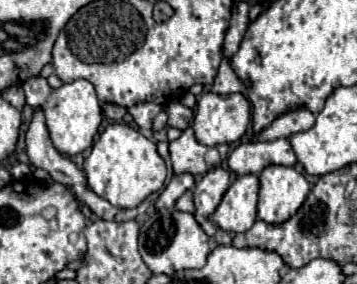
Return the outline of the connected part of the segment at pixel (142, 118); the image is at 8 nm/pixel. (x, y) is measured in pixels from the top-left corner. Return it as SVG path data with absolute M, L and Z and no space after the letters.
M141 102L129 108L129 114L133 116L133 120L137 122L137 126L141 128L141 132L151 132L151 122L153 118L163 110L163 106L153 104L153 102Z

